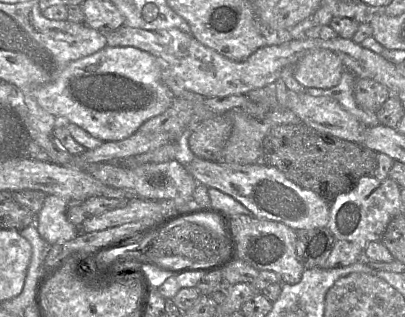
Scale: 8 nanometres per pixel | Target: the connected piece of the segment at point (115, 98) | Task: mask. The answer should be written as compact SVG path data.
M106 46L100 51L69 63L52 82L36 89L36 100L59 122L74 123L103 142L127 139L149 119L162 114L173 95L162 81L163 63L155 56L134 47Z

